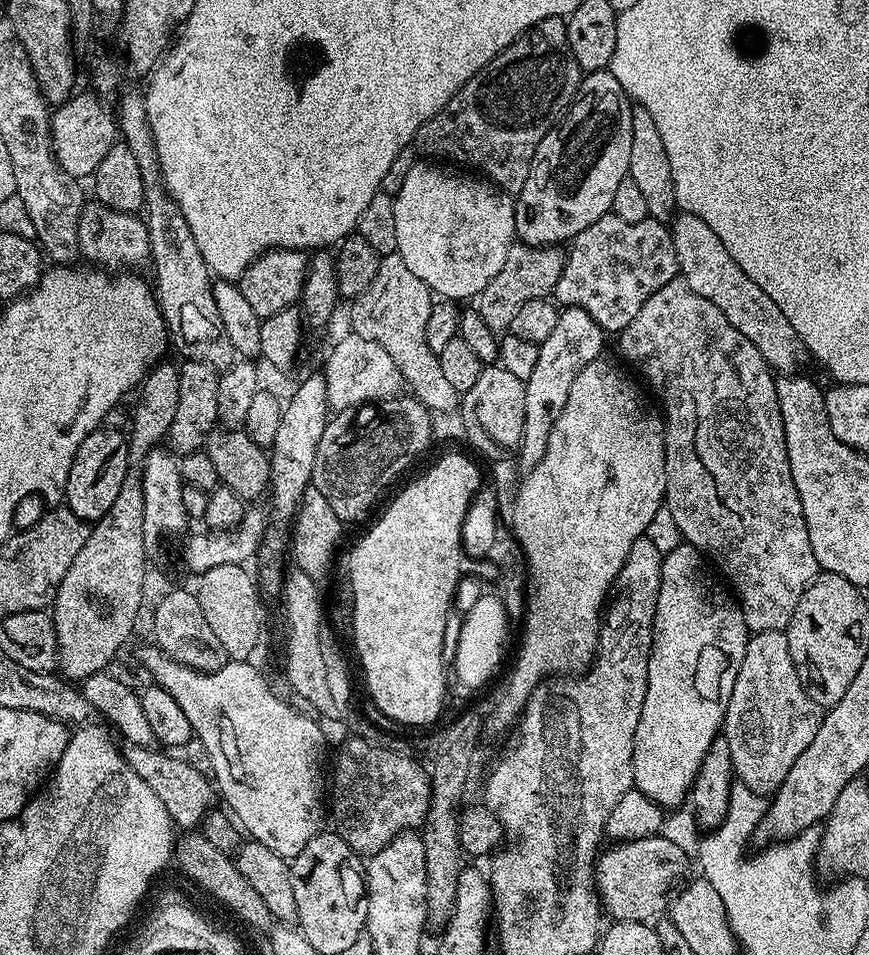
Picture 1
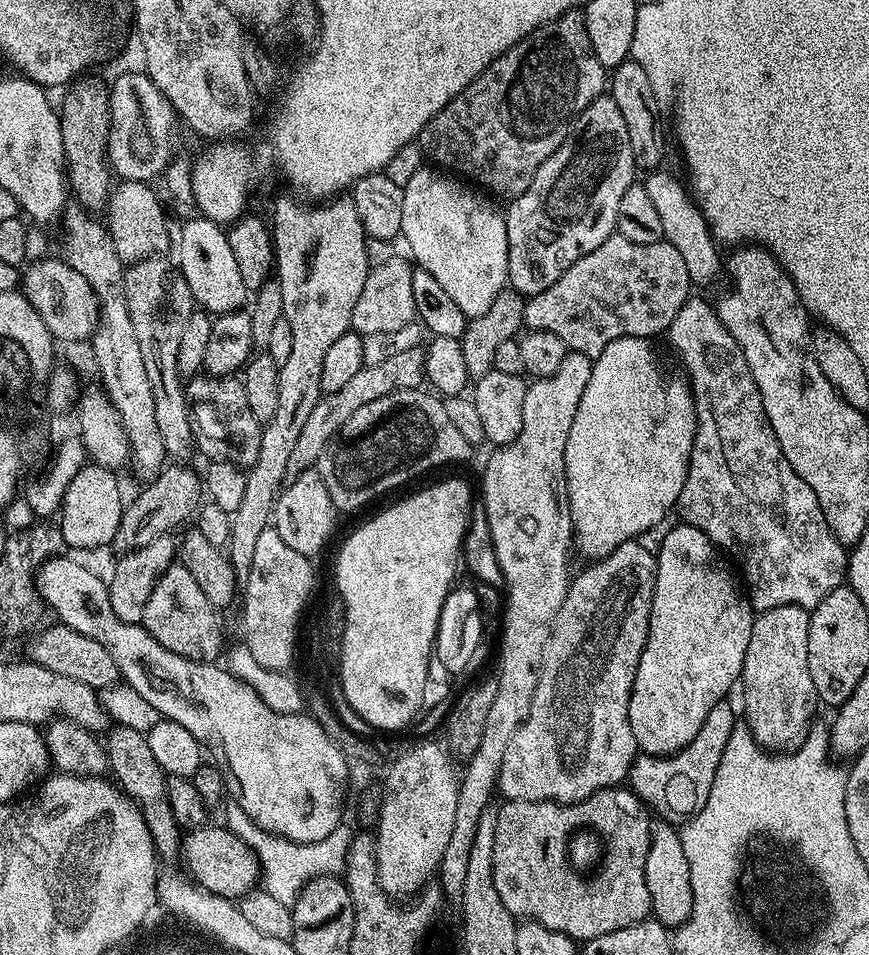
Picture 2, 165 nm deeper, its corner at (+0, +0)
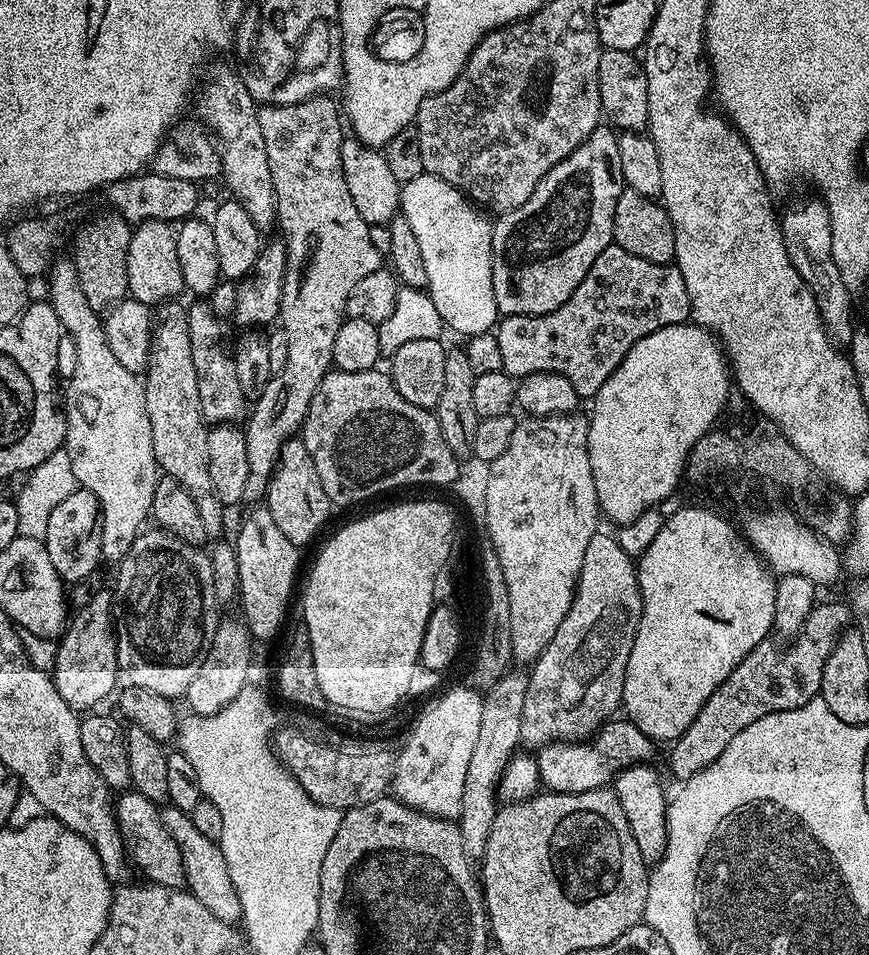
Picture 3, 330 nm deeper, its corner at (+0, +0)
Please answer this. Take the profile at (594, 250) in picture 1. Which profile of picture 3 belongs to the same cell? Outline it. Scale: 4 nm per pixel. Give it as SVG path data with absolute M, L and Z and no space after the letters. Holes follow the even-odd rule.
M613 242L608 245L606 250L602 250L602 254L598 254L598 258L594 258L594 266L590 266L590 270L586 270L586 278L582 278L582 282L578 282L578 290L574 290L574 294L570 294L568 301L562 306L558 306L558 310L547 312L541 316L506 316L497 323L494 331L502 354L502 370L507 376L519 378L539 372L562 374L562 378L570 380L570 386L574 386L574 390L581 398L595 398L598 390L602 390L602 382L606 382L606 378L610 378L610 374L614 374L614 370L622 362L622 358L626 358L630 346L634 346L634 342L646 338L646 334L654 334L654 330L659 328L685 323L691 315L690 294L686 294L686 282L682 282L682 274L676 268L675 263L646 262L646 258L638 258L638 254L630 254Z

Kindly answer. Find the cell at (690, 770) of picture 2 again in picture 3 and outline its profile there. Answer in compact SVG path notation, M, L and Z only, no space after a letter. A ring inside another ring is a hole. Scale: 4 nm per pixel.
M613 718L600 727L599 732L584 742L546 744L535 753L540 781L550 792L578 794L611 785L619 772L636 764L649 763L653 758L654 741L642 734L627 718Z

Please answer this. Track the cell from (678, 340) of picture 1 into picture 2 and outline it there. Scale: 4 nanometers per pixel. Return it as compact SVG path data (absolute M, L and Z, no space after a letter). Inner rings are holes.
M696 295L685 302L682 310L678 310L678 314L674 314L674 322L668 327L666 339L672 343L677 358L684 363L683 371L686 373L688 383L692 385L692 397L696 403L696 437L694 446L688 455L686 482L682 486L682 494L676 499L679 519L685 524L702 530L702 534L706 534L706 538L710 538L710 542L715 544L721 553L731 557L734 564L734 559L736 559L735 567L738 572L738 567L740 567L739 575L742 580L742 575L744 575L743 583L746 585L746 595L757 613L774 610L774 606L790 606L791 604L809 610L816 608L818 602L822 602L822 598L826 598L826 594L830 594L830 590L839 588L845 583L848 574L848 552L845 545L840 544L838 538L834 538L830 526L826 526L826 514L822 514L822 510L818 506L818 498L814 498L814 490L810 490L810 486L806 486L806 482L802 482L802 478L798 478L794 466L790 466L786 454L782 454L782 446L774 434L774 426L770 426L770 418L766 418L766 410L762 406L762 394L758 394L758 382L754 382L754 374L750 374L750 366L746 366L746 354L742 354L738 342L734 342L734 338L730 338L730 330L726 330L726 326L722 326L715 307Z

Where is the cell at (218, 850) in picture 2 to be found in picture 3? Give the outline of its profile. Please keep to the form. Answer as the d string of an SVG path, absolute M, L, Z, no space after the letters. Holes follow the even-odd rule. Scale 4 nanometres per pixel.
M128 790L115 797L114 811L116 824L120 828L120 836L124 840L124 847L128 849L131 863L135 867L137 864L153 884L161 884L167 888L184 888L186 881L180 846L174 842L174 838L170 838L157 804L134 790Z

